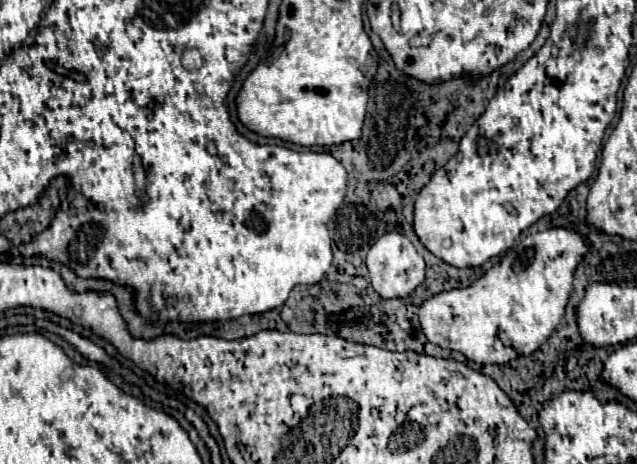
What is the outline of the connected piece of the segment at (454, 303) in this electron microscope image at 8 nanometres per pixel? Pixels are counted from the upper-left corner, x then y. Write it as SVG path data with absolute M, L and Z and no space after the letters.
M551 228L529 234L473 286L441 292L423 302L423 306L419 308L419 320L427 340L441 348L461 352L465 358L477 364L507 364L517 356L533 354L559 326L569 302L569 294L573 292L573 274L587 252L589 244L585 236L571 228Z

